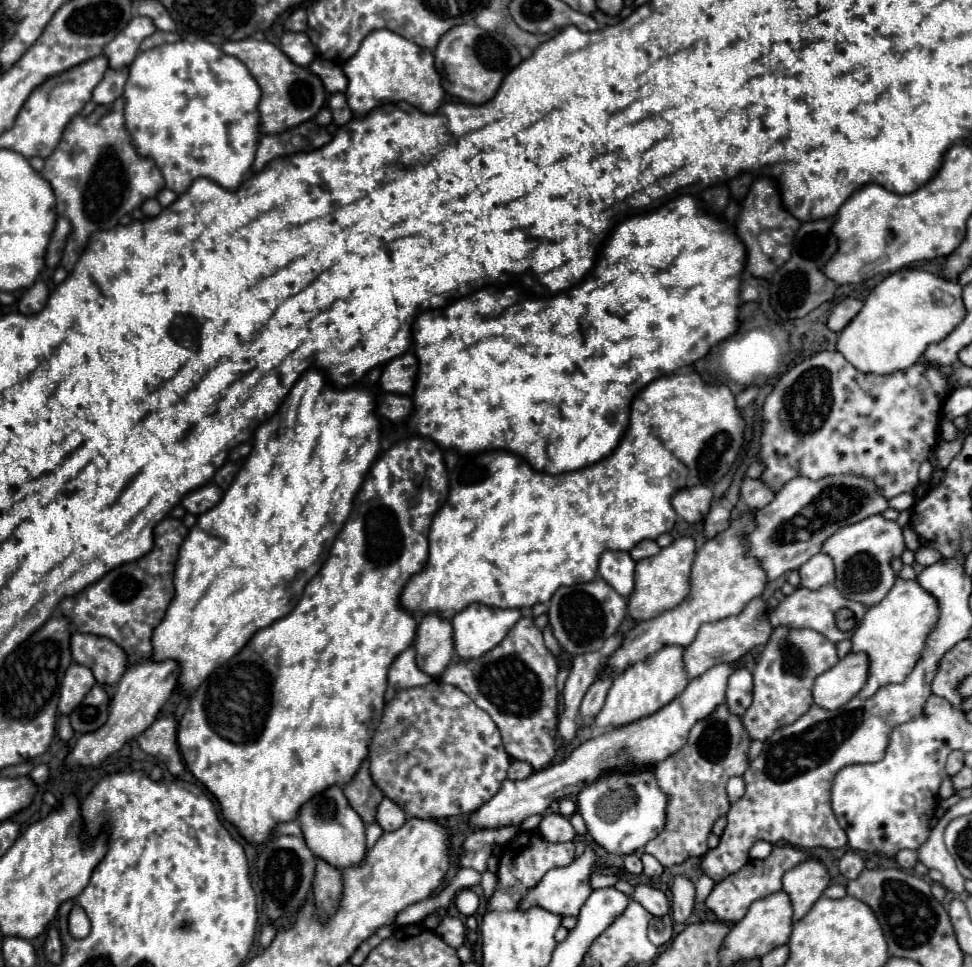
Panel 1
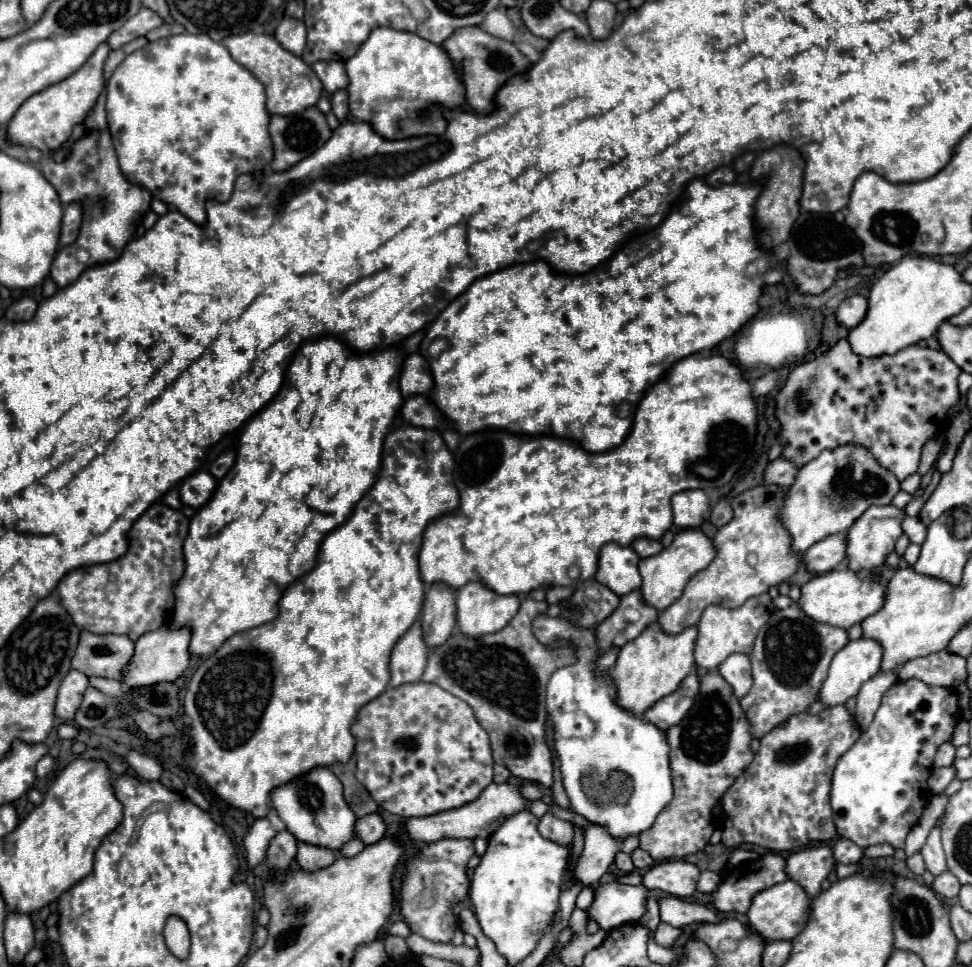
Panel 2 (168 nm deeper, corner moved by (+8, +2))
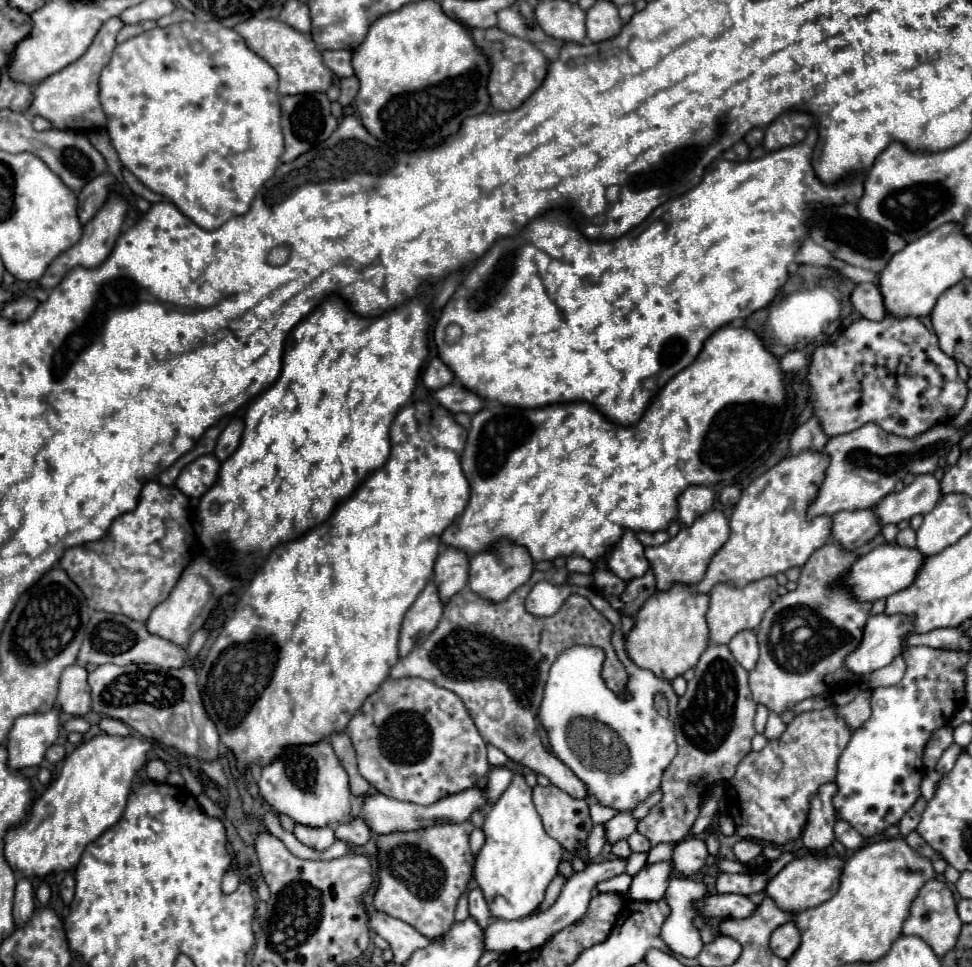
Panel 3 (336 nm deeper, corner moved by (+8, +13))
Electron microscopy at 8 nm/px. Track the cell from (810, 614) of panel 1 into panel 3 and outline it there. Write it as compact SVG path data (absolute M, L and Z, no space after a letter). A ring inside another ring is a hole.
M880 544L872 552L864 554L846 576L846 586L850 586L860 602L876 602L880 598L888 598L904 588L908 588L924 566L926 556L920 554L918 548L906 548L898 544Z

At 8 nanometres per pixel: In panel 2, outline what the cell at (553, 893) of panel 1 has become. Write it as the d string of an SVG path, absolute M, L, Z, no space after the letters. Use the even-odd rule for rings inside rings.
M598 825L584 827L584 851L572 871L572 877L564 881L562 889L566 891L576 883L580 883L582 887L592 887L594 883L598 883L614 861L620 843L622 841L610 837L608 831Z

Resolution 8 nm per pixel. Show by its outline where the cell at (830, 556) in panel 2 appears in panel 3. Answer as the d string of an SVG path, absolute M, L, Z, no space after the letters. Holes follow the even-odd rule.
M874 508L852 510L852 512L842 510L836 512L832 520L834 520L832 540L844 544L848 550L856 550L866 542L872 542L882 530L882 522L876 516Z

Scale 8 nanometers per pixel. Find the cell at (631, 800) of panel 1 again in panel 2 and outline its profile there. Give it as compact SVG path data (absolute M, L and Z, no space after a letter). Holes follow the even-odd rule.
M538 615L532 623L536 639L546 647L558 647L560 643L568 643L574 647L576 663L556 669L550 675L546 709L548 717L554 723L554 747L562 771L564 789L570 799L570 807L586 817L590 823L606 827L606 831L616 839L626 839L630 835L640 835L650 829L658 817L658 813L672 799L672 779L668 767L668 743L666 733L660 731L652 723L644 723L638 715L632 715L620 709L614 701L616 689L610 681L610 675L596 677L594 661L598 659L598 649L594 645L594 631L584 631L572 627L568 621L548 615Z

